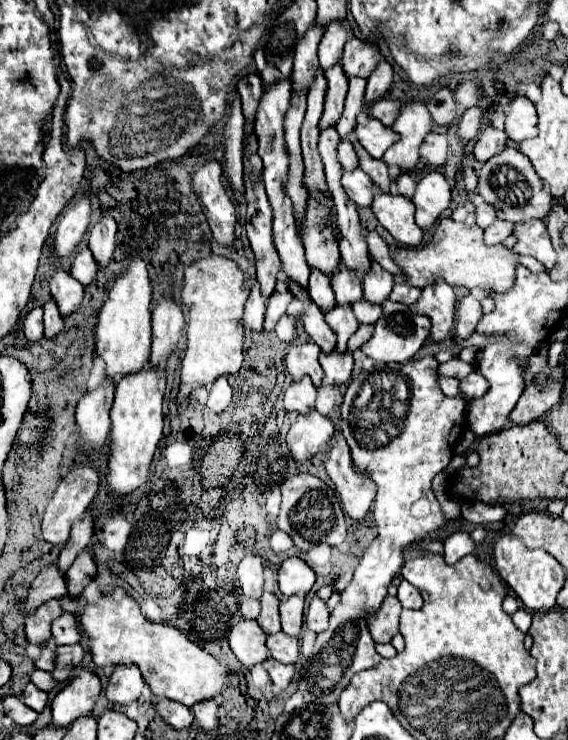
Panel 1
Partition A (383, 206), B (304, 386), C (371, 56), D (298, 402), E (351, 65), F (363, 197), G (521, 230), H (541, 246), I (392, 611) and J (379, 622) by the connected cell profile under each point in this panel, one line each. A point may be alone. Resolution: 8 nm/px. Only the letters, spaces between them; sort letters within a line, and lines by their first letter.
A
B D
C E
F
G H
I J

